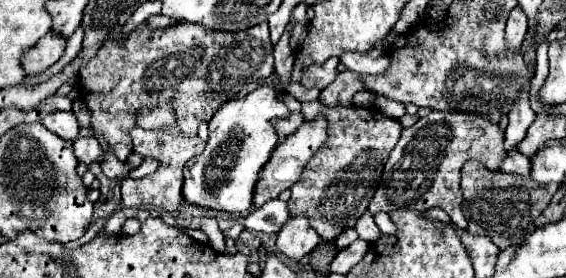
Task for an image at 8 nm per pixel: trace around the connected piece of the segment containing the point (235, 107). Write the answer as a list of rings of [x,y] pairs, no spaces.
[[[258,87],[244,99],[224,103],[208,123],[210,139],[206,141],[204,151],[196,155],[196,159],[190,159],[184,167],[184,203],[226,213],[246,211],[252,205],[258,173],[272,155],[278,141],[276,129],[270,121],[286,115],[288,107],[272,87]]]

